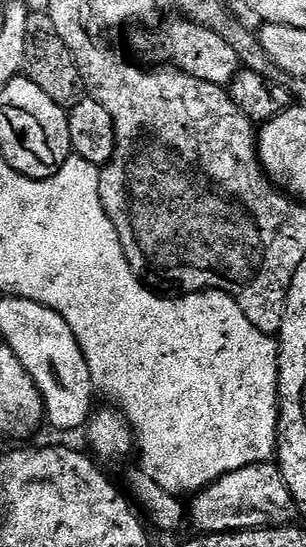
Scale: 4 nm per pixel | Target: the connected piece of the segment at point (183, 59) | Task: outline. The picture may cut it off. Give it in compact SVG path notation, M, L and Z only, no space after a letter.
M183 17L168 19L160 27L157 35L149 39L140 39L136 47L148 59L161 59L161 64L171 65L175 70L186 73L190 77L198 77L198 81L210 81L210 85L227 88L234 77L241 71L242 66L237 53L224 41L218 33L212 32Z

